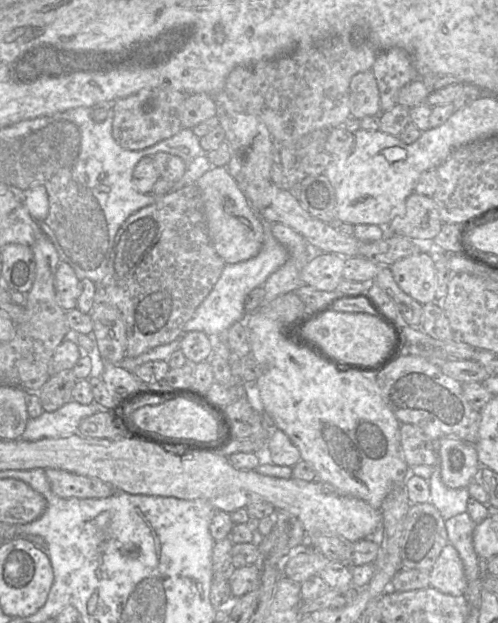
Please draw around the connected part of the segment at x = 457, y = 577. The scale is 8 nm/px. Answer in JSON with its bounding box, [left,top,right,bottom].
[429,543,467,596]

